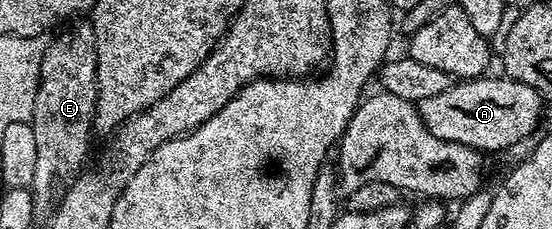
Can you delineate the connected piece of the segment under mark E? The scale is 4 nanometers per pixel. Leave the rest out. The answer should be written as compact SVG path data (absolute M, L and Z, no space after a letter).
M79 19L60 29L63 30L43 50L37 99L33 99L30 120L37 143L37 164L30 190L39 211L52 208L55 177L70 178L84 168L83 160L91 149L91 133L95 123L97 55L93 27L90 20Z

